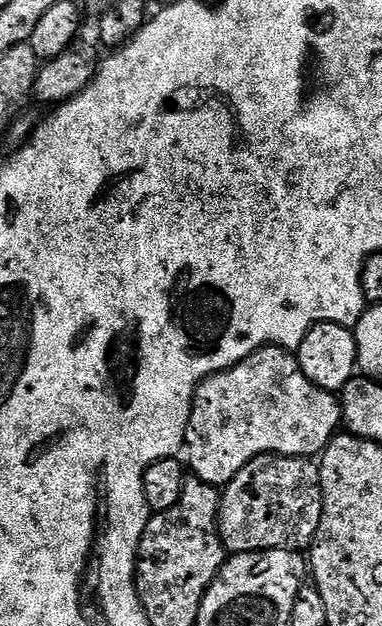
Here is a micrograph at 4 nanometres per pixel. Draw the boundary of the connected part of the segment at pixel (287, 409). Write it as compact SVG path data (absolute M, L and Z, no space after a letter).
M267 346L259 348L250 356L245 356L233 368L217 372L202 381L192 402L184 452L185 455L190 455L188 468L197 479L215 486L225 486L243 466L255 460L257 456L273 454L317 457L326 451L341 424L342 405L339 397L335 393L317 388L309 380L304 370L300 370L298 357L293 351Z

